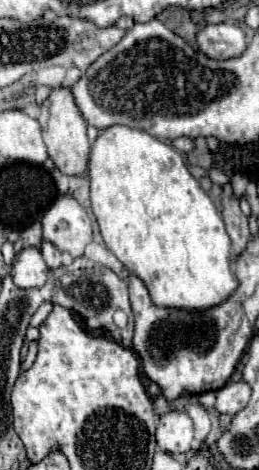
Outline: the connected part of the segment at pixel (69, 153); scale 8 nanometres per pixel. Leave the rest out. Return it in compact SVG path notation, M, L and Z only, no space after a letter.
M54 89L52 95L42 103L42 113L38 117L38 123L42 127L42 137L48 147L48 155L54 161L54 165L64 175L86 175L88 169L88 153L90 153L90 141L86 137L86 121L82 119L82 113L78 111L72 91L70 89Z

